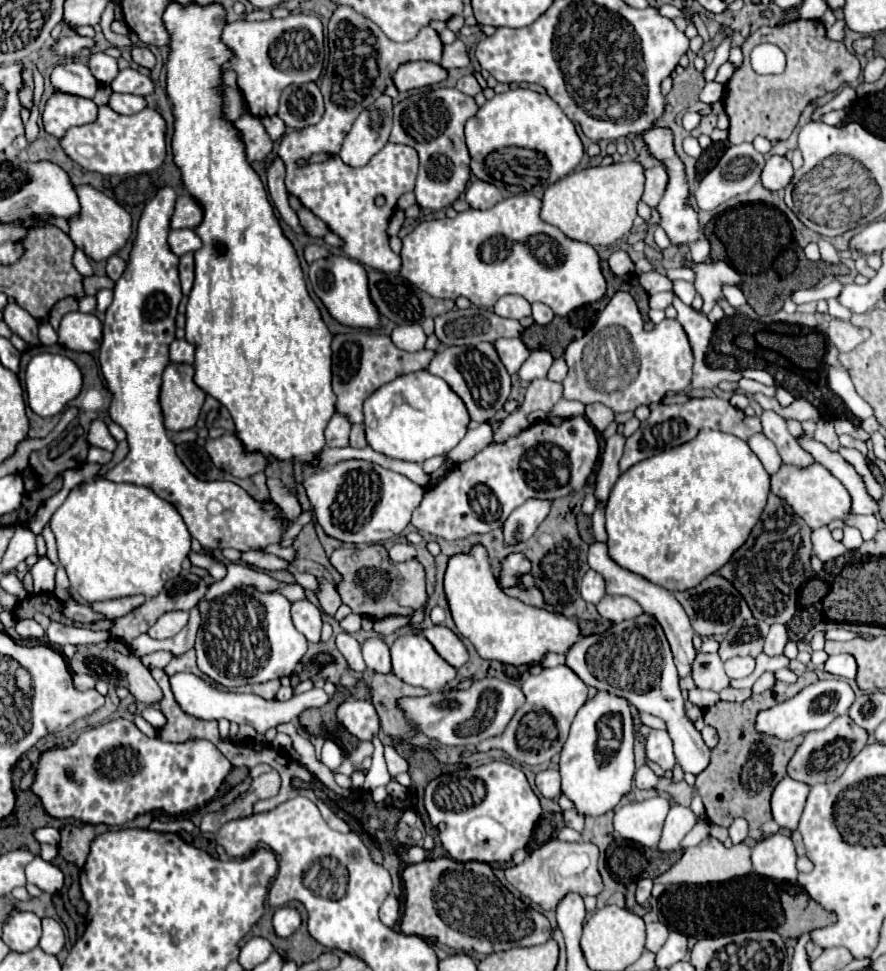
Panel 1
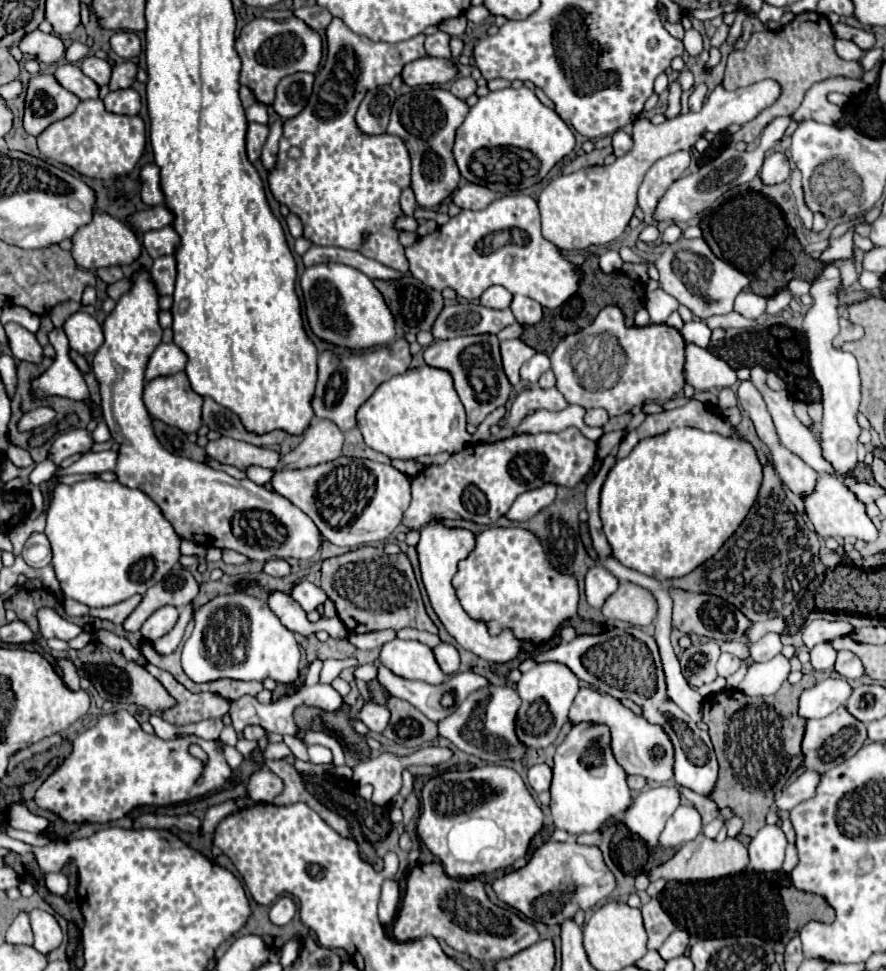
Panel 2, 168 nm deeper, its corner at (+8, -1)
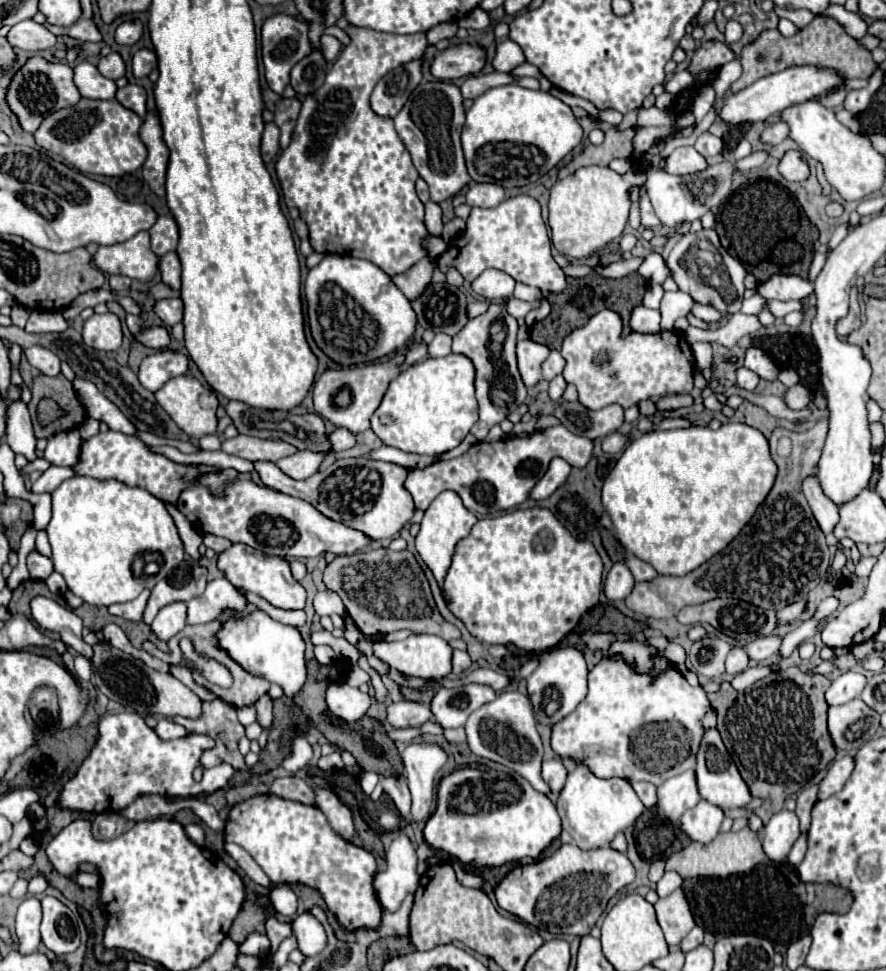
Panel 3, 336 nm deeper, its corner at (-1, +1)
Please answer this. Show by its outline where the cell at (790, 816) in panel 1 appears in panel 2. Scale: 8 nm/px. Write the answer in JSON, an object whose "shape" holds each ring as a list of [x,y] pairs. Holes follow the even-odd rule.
{"shape":[[[804,772],[794,782],[790,782],[778,796],[776,806],[780,812],[790,812],[796,804],[812,798],[816,794],[816,786],[820,784],[820,772]]]}

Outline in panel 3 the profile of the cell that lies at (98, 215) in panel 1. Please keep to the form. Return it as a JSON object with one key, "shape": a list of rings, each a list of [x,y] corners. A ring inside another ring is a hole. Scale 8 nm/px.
{"shape":[[[139,232],[131,240],[99,246],[93,262],[105,274],[123,274],[147,282],[157,272],[159,258],[149,246],[149,232]]]}

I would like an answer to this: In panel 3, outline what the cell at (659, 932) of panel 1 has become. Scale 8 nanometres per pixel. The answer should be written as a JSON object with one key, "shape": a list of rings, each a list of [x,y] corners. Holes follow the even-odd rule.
{"shape":[[[681,888],[667,898],[659,898],[655,902],[655,912],[669,946],[677,946],[681,938],[685,938],[685,934],[689,934],[689,930],[695,926],[687,898]]]}

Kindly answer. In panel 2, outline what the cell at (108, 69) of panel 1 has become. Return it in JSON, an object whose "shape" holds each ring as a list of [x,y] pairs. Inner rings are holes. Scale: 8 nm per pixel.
{"shape":[[[88,56],[82,60],[82,72],[92,78],[98,86],[104,86],[110,82],[110,74],[112,74],[112,66],[108,64],[108,60],[96,58],[96,56]]]}

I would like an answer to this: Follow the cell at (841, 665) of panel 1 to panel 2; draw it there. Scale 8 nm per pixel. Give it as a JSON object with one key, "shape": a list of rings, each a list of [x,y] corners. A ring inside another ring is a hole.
{"shape":[[[848,650],[838,652],[838,660],[836,660],[834,668],[846,680],[857,679],[864,674],[864,664],[860,662],[860,658],[854,652],[848,652]]]}

